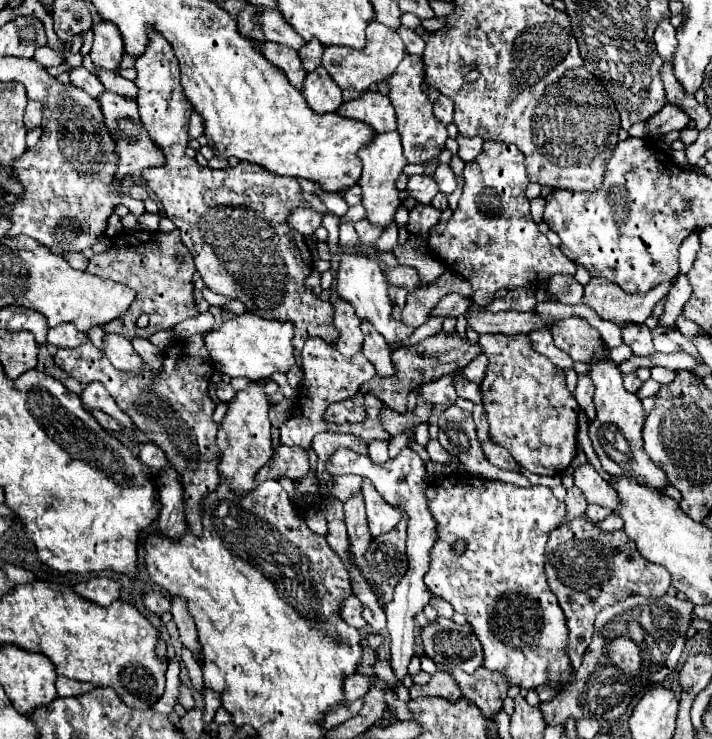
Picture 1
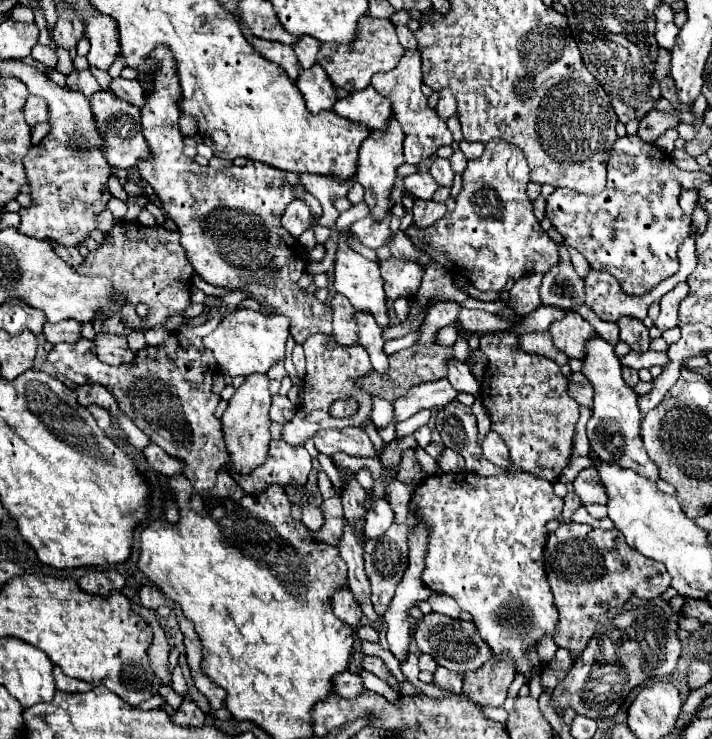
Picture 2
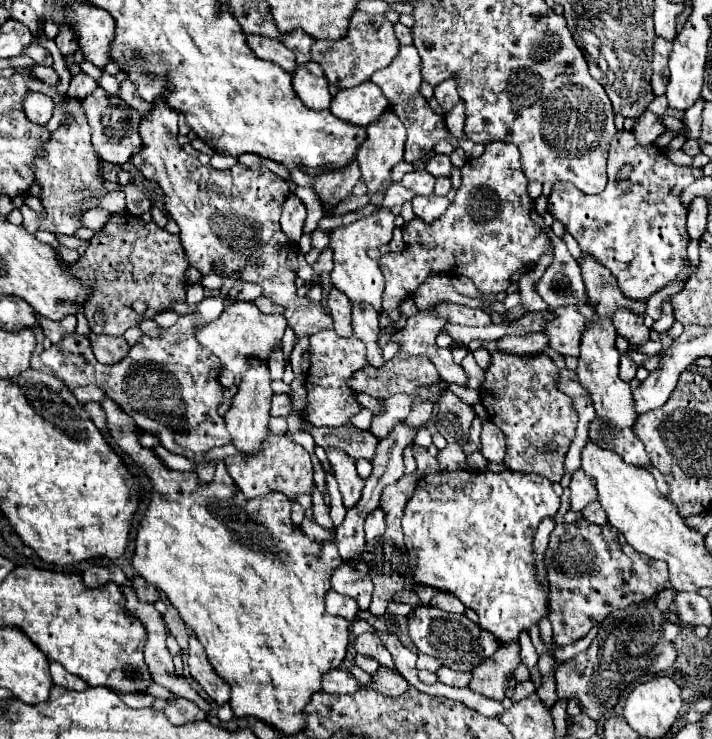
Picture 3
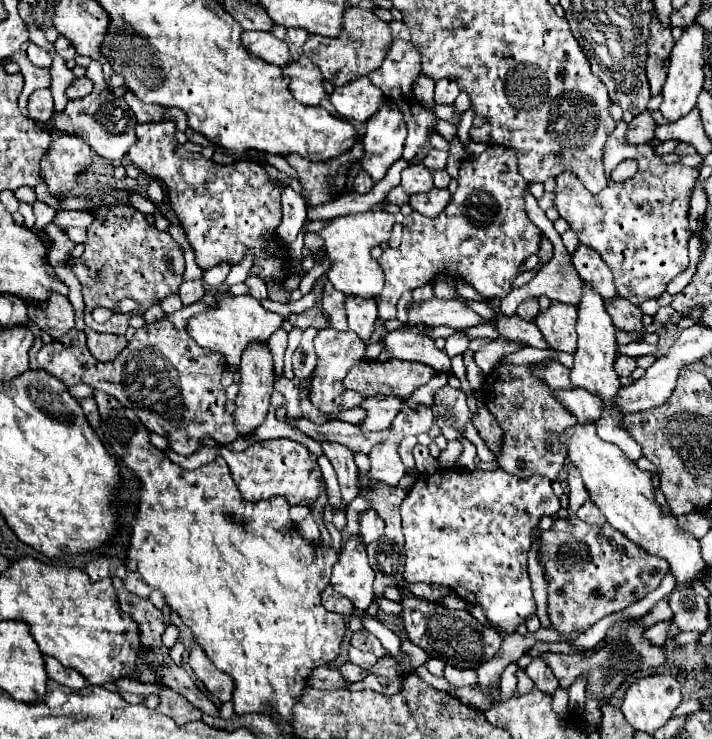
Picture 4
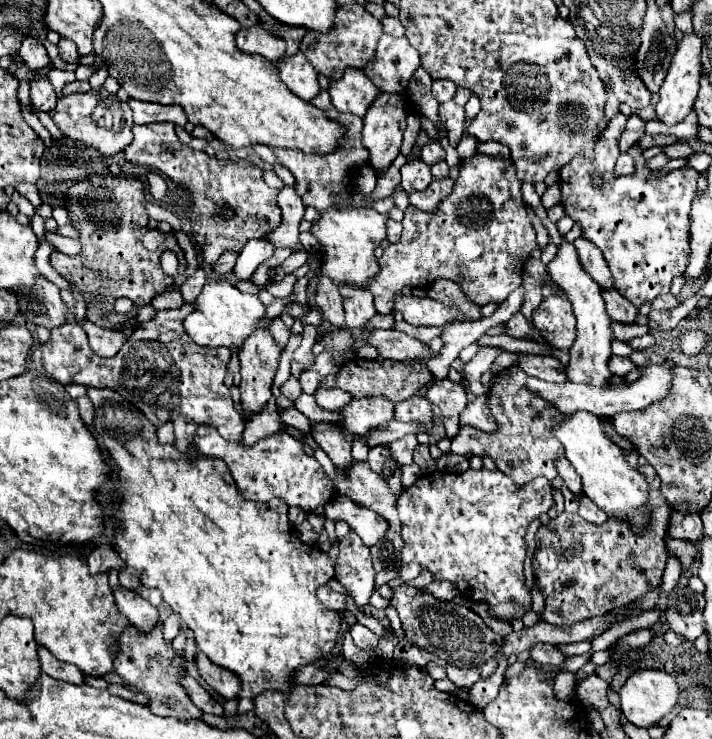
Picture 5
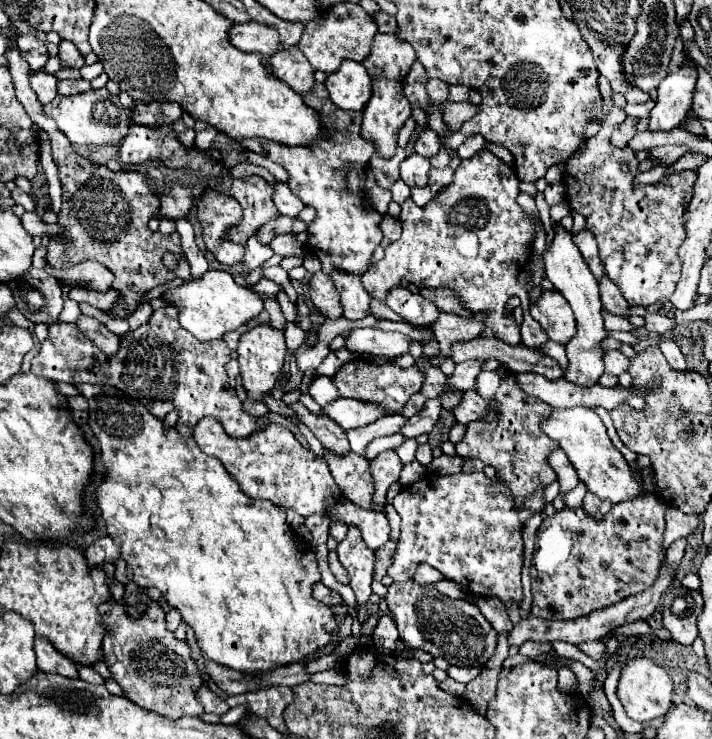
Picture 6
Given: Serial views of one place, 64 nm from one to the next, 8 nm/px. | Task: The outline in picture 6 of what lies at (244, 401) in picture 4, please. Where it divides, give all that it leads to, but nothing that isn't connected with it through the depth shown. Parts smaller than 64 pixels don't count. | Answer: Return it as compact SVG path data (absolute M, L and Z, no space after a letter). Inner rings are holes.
M270 324L256 326L240 336L238 344L238 362L240 362L240 376L242 376L242 386L248 392L248 398L252 400L262 400L272 392L272 386L282 370L282 362L286 356L286 344L284 344L284 332L272 328Z

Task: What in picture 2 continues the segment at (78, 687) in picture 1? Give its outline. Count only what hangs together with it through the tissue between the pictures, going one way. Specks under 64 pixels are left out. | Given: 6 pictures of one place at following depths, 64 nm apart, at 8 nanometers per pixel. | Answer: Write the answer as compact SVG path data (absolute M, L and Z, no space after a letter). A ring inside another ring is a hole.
M54 668L54 680L56 680L56 688L62 690L62 692L88 692L90 688L94 688L94 686L88 684L88 682L72 680L72 678L64 676L64 674L60 672L60 668Z

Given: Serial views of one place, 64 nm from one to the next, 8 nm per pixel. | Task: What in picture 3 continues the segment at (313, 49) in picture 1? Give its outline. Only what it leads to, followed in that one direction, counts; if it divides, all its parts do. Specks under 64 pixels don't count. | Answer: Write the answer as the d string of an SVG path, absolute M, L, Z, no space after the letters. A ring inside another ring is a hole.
M292 32L292 34L288 34L288 42L284 42L284 44L296 54L298 66L310 62L310 48L314 44L312 36L308 36L304 32Z

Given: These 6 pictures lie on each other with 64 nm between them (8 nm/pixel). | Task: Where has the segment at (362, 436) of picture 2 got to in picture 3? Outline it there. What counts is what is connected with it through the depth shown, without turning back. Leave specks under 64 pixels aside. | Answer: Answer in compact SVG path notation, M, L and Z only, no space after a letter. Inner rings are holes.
M352 424L340 428L312 428L310 436L315 444L322 448L340 448L352 458L368 458L372 460L376 454L378 438L370 432L364 432Z

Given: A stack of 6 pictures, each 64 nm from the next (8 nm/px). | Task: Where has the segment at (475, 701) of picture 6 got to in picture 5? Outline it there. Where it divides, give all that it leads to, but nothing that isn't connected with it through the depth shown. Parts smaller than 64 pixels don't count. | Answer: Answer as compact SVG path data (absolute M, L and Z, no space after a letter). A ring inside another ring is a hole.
M506 660L500 662L500 668L496 670L494 676L490 676L488 680L478 680L478 682L472 686L472 690L468 690L468 692L470 692L470 702L472 702L476 708L484 710L486 704L492 702L492 700L498 696L498 690L500 690L500 686L502 686L502 682L504 682L504 670L506 670Z

